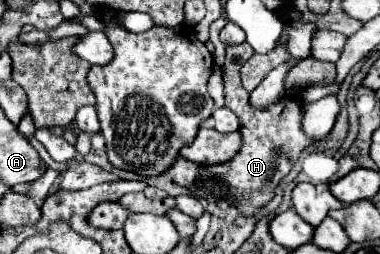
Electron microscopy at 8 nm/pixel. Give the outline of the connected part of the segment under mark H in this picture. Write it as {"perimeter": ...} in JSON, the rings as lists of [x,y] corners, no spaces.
{"perimeter":[[[249,43],[227,47],[227,59],[223,65],[225,67],[225,77],[223,77],[225,105],[239,117],[241,131],[247,131],[247,133],[241,133],[243,145],[241,145],[239,153],[229,163],[211,165],[211,167],[199,167],[195,163],[189,163],[179,157],[173,163],[171,171],[167,171],[177,185],[187,187],[195,195],[205,197],[207,201],[213,201],[213,203],[227,201],[245,217],[255,215],[261,207],[265,207],[273,199],[281,179],[293,169],[301,151],[307,149],[309,145],[317,143],[317,139],[303,133],[303,127],[301,127],[303,105],[301,105],[297,93],[287,93],[269,107],[261,107],[261,109],[251,107],[249,93],[243,89],[241,79],[239,79],[239,69],[241,69],[243,61],[249,59],[251,55],[253,55],[253,47]]]}

